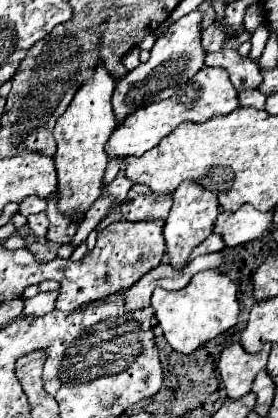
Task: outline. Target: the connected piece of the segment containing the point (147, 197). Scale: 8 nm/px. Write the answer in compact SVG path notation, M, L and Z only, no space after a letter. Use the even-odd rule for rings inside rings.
M133 185L123 201L123 217L127 221L153 221L167 219L171 195L153 195L145 185Z

